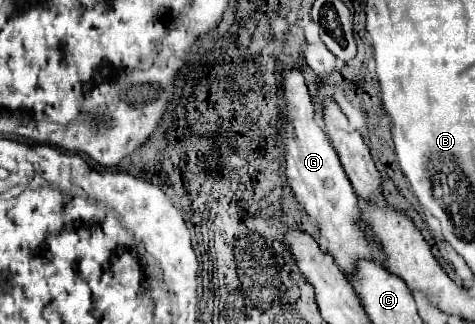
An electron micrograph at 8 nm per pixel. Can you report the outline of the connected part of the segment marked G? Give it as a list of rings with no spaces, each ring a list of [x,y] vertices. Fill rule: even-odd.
[[[285,69],[283,77],[283,115],[285,115],[285,175],[297,197],[305,207],[307,215],[317,223],[321,237],[325,239],[327,253],[333,255],[337,267],[353,277],[357,273],[357,261],[371,259],[375,263],[385,261],[383,247],[371,237],[371,227],[363,225],[361,209],[357,205],[357,195],[347,179],[337,151],[331,147],[329,137],[313,119],[313,103],[299,69]]]

